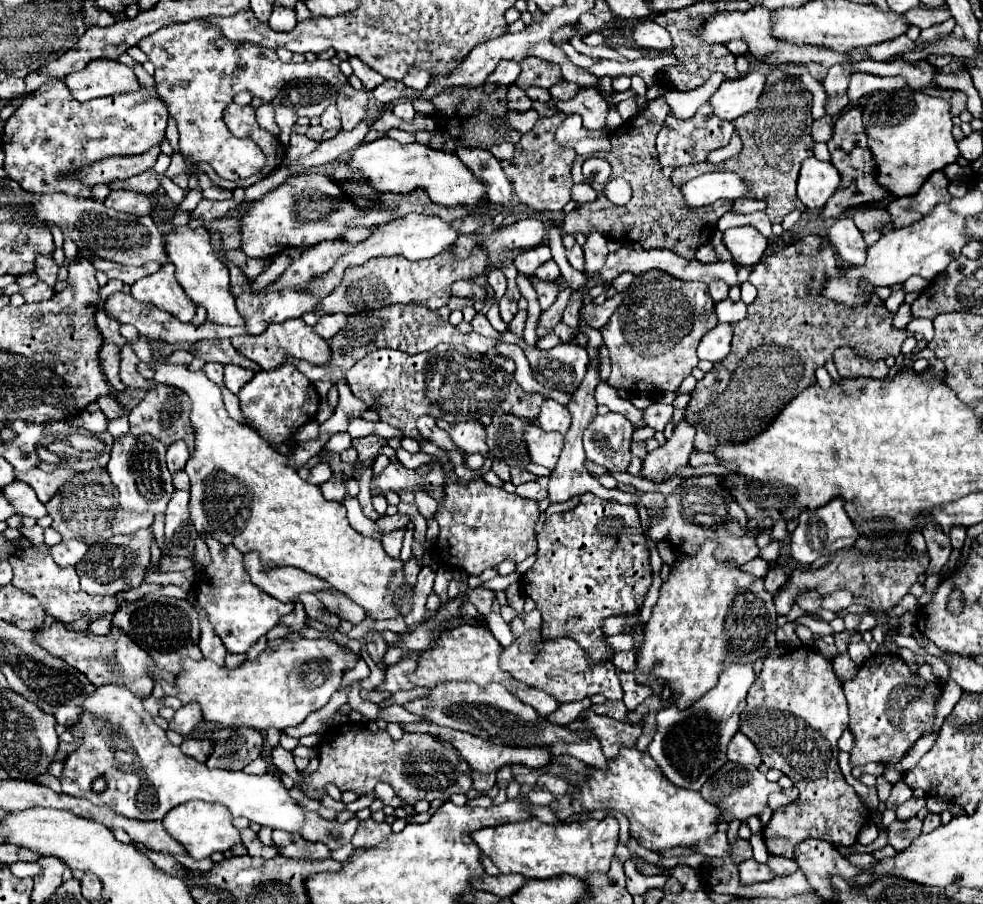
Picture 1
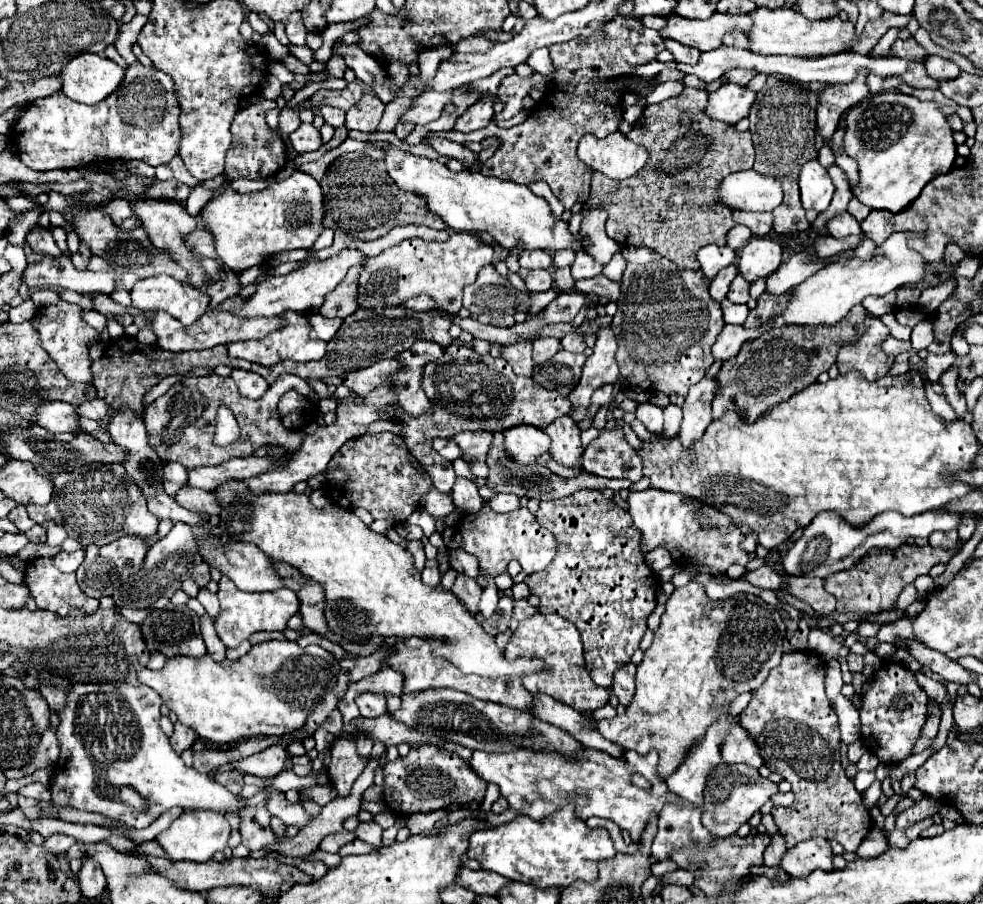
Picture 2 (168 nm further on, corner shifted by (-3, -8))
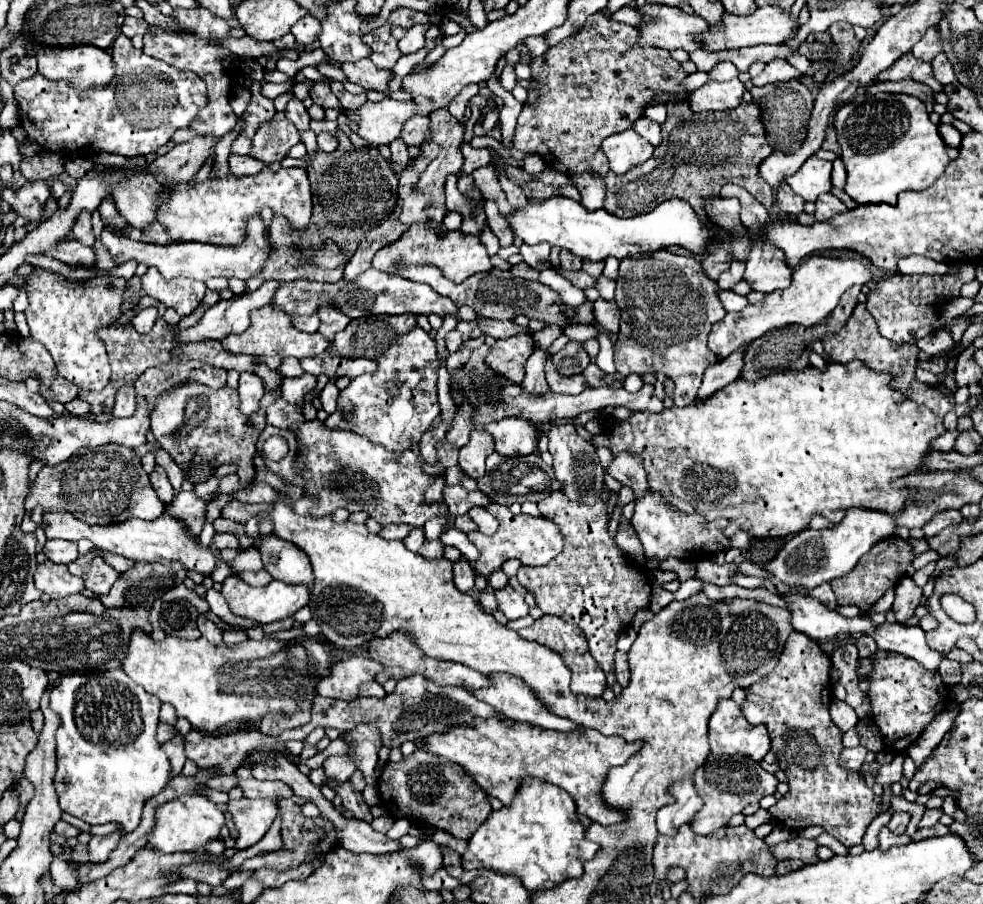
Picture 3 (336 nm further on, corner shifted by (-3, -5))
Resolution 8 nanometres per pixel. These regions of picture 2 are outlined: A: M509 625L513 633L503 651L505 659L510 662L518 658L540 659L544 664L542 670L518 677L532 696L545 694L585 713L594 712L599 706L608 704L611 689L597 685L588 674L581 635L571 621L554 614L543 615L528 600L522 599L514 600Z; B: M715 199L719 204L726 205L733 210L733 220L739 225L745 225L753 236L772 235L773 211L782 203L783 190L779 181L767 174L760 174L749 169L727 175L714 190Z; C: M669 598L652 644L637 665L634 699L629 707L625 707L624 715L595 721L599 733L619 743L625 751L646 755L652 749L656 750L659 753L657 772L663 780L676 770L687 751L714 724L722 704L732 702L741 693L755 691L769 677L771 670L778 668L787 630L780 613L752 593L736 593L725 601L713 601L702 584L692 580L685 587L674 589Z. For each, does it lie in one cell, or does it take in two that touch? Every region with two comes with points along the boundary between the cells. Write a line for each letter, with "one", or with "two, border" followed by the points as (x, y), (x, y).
A: two, border (538, 612), (528, 616), (512, 631)
B: two, border (733, 210), (745, 209), (772, 212)
C: one

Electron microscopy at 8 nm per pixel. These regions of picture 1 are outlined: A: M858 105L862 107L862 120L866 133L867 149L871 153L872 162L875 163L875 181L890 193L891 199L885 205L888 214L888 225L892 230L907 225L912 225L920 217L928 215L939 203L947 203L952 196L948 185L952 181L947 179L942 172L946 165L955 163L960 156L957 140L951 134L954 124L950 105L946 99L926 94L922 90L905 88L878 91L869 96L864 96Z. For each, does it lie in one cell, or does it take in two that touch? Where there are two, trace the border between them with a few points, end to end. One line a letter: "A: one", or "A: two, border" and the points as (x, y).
A: two, border (941, 172), (934, 171), (913, 194), (891, 198)

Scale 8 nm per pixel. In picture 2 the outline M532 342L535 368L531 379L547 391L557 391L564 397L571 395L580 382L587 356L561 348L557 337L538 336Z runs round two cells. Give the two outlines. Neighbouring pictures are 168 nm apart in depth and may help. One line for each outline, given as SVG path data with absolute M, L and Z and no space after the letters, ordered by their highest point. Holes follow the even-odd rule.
M538 336L538 338L533 338L532 342L535 366L550 360L558 350L561 350L561 339L557 339L557 337Z
M561 348L550 360L535 366L531 379L547 391L568 397L580 382L586 358L584 353L571 353Z

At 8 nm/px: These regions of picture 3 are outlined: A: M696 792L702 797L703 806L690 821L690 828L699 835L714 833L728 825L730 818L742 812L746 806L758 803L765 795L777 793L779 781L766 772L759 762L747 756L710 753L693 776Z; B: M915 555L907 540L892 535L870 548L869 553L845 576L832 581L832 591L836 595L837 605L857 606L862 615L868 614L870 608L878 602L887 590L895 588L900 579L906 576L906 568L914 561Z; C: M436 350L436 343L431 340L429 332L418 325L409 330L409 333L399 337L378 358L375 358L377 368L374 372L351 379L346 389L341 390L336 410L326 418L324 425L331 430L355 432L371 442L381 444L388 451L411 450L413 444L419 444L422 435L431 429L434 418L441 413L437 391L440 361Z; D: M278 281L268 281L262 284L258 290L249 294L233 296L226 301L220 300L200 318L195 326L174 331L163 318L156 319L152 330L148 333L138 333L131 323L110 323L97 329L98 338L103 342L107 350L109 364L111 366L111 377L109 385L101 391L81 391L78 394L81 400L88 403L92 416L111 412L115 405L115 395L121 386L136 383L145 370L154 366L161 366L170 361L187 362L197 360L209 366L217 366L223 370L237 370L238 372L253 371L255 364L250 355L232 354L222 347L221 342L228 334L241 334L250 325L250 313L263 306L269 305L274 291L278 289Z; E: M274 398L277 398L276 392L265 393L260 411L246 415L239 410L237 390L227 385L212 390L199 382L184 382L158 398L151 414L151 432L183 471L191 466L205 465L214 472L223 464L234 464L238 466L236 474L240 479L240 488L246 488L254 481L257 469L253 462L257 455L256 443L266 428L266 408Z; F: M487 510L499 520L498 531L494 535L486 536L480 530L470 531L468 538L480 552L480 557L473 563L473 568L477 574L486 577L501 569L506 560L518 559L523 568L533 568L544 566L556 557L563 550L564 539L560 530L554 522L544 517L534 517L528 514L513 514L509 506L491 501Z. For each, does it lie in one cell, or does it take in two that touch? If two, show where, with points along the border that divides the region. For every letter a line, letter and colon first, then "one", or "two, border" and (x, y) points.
A: one
B: one
C: one
D: two, border (176, 332), (174, 338), (182, 344), (203, 339), (216, 339), (218, 341)
E: one
F: one

